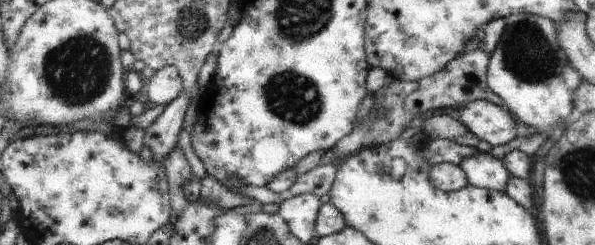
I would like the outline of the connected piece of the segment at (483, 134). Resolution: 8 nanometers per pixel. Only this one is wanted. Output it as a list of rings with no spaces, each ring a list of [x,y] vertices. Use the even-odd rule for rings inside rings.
[[[490,101],[467,102],[460,108],[455,107],[452,115],[478,140],[486,141],[491,147],[503,145],[517,137],[512,115]]]

